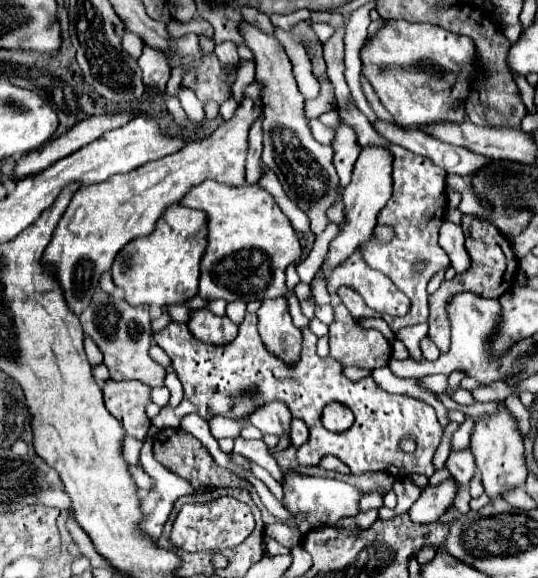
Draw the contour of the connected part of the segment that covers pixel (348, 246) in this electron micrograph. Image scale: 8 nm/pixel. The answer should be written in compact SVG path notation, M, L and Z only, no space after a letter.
M384 146L362 148L354 164L352 180L342 192L342 202L346 204L346 220L340 226L340 236L336 236L330 242L328 260L324 262L324 274L328 272L328 268L344 262L344 258L348 258L356 250L356 246L360 246L372 236L372 230L376 226L376 214L388 202L390 194L392 194L392 154L388 154Z

